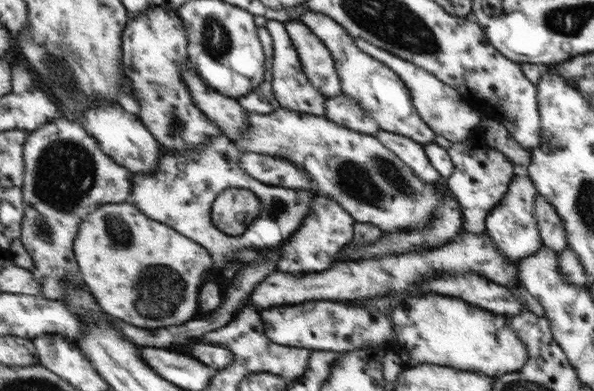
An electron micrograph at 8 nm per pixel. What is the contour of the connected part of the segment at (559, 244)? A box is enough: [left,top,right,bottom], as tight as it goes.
[534,195,568,252]

